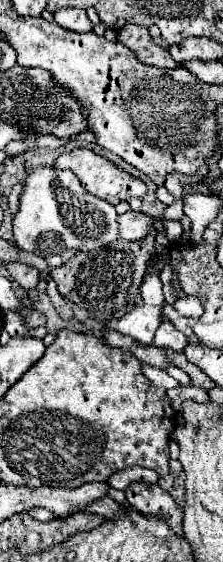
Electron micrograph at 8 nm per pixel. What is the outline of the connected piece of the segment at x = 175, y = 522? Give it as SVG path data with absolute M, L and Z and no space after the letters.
M136 482L136 484L128 486L124 490L124 494L126 494L128 504L136 512L140 512L144 516L162 518L178 538L184 538L184 532L182 532L182 510L172 500L172 496L168 492L164 492L158 484L148 486L148 484Z

